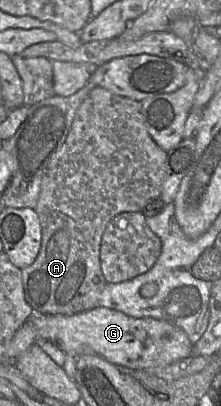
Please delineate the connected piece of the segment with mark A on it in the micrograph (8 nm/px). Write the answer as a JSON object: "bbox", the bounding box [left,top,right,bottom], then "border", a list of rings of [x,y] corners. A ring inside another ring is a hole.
{"bbox":[21,87,167,315],"border":[[[94,87],[79,106],[69,133],[60,147],[44,168],[41,192],[34,208],[42,229],[42,241],[35,261],[21,270],[25,299],[36,315],[72,315],[98,307],[100,295],[107,282],[101,270],[100,246],[103,232],[109,221],[123,212],[142,212],[153,199],[160,197],[165,181],[167,152],[151,138],[141,112],[141,102],[117,95],[103,87]]]}

